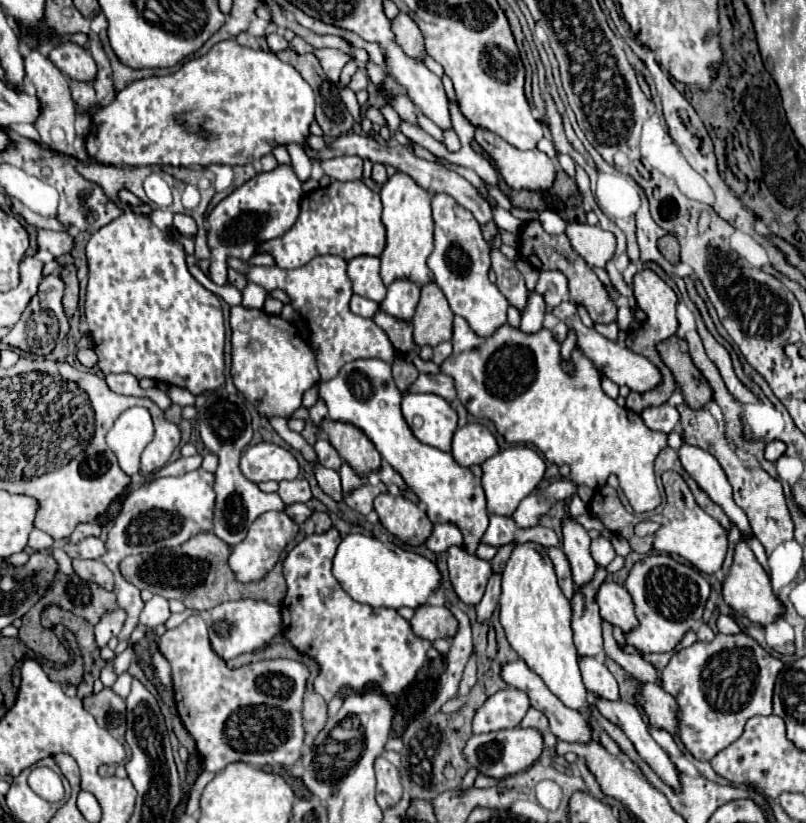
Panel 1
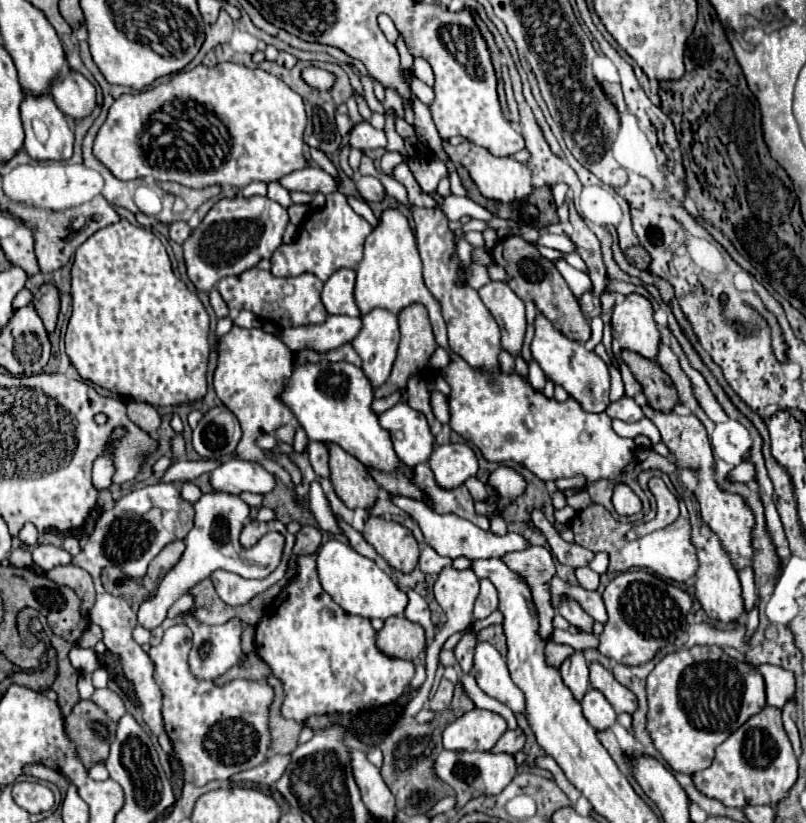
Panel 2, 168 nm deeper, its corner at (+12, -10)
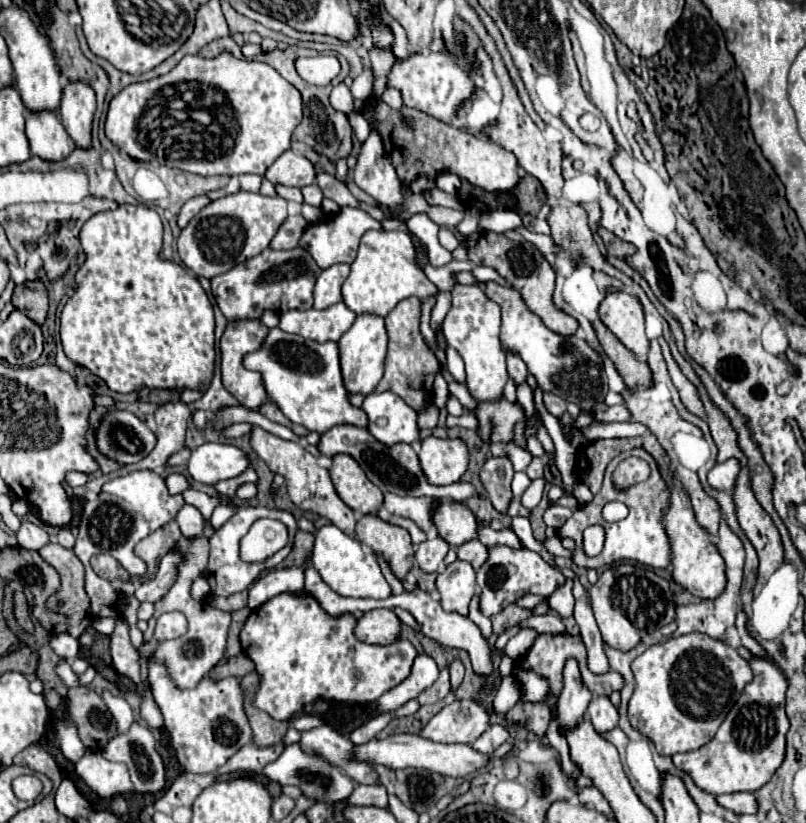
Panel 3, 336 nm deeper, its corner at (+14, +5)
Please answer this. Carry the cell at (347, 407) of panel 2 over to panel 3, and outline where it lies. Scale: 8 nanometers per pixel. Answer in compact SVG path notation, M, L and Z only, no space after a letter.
M273 327L269 329L263 345L243 357L243 365L261 373L269 399L285 413L289 421L317 433L325 433L343 423L359 425L363 429L367 427L365 413L349 405L349 393L343 387L343 377L339 371L337 343L317 343Z

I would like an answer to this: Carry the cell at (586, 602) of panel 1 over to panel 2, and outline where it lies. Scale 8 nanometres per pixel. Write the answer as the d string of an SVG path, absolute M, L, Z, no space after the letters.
M575 650L573 656L569 656L561 664L559 670L561 670L561 678L567 684L567 688L573 692L573 696L577 700L581 700L589 688L589 668L587 668L587 660L585 660L583 652Z

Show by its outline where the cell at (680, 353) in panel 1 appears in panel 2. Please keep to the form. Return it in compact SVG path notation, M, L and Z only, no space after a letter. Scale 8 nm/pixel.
M623 350L621 358L631 368L633 376L641 382L643 394L647 396L651 408L671 412L679 404L675 386L671 384L671 378L663 372L663 368L659 368L659 362L647 360L631 350Z

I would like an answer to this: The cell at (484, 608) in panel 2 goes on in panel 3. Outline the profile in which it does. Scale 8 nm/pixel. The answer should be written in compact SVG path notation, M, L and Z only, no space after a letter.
M475 595L473 597L473 603L471 603L471 607L469 607L469 619L481 629L481 633L483 633L483 637L485 639L489 639L491 635L493 635L493 629L491 629L491 621L479 611L479 597Z

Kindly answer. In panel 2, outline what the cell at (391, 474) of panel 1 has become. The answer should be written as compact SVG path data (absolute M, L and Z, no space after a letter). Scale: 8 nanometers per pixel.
M391 496L391 502L395 506L399 506L401 510L405 510L423 530L427 544L431 544L441 556L449 556L449 558L459 558L459 556L467 556L471 560L477 558L501 558L507 552L515 552L515 550L527 550L531 544L521 536L521 534L513 534L507 532L505 536L497 536L489 530L481 530L479 526L475 526L469 520L463 520L455 514L437 514L433 512L427 504L419 504L419 500L407 500L407 496Z

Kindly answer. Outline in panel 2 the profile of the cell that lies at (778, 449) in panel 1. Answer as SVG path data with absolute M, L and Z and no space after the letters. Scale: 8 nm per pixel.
M749 460L741 462L739 466L733 468L731 472L731 480L737 480L737 482L749 482L755 478L755 464L751 464Z

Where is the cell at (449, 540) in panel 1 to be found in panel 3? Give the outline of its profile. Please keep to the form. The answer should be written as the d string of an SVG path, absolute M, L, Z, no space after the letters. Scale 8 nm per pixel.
M433 537L433 539L427 539L421 545L417 545L415 561L421 571L437 573L443 567L443 559L445 559L447 551L449 551L447 541L443 541L441 537Z

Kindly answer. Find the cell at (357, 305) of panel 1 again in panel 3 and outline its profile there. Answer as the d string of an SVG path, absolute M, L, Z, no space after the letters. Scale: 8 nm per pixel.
M337 303L323 311L293 309L283 313L279 319L281 319L279 327L283 331L301 335L305 339L313 339L317 343L327 343L339 341L341 335L353 325L355 315L343 303Z

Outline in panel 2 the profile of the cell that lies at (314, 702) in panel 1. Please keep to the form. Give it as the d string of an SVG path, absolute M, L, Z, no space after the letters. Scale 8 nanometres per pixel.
M277 696L271 706L271 740L273 740L271 748L275 754L291 754L299 744L299 734L303 730L303 724L297 720L283 718L281 704L283 698Z

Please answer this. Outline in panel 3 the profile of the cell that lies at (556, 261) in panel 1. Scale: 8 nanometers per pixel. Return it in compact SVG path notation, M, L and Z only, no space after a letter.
M507 231L507 233L481 233L479 241L475 247L471 247L467 251L467 259L473 261L475 265L489 265L493 267L515 291L519 291L521 299L525 301L527 309L531 313L535 313L537 317L541 317L541 321L545 323L547 329L561 333L563 337L569 337L577 331L577 321L573 317L569 317L567 313L559 311L553 301L553 289L555 289L555 273L549 267L549 263L545 261L545 257L531 245L527 243L517 231Z

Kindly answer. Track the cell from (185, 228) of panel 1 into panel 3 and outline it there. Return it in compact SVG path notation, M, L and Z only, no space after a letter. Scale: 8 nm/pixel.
M199 195L199 197L193 197L193 199L189 199L183 207L181 207L181 213L179 213L179 227L183 229L183 227L187 227L187 223L203 209L203 207L207 207L211 203L211 199L207 197L207 195Z

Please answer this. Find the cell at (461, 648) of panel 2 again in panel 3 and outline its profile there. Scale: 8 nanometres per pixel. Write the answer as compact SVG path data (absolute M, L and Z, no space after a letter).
M457 659L455 663L451 663L449 673L451 673L451 691L457 691L457 687L463 681L463 663L461 663L461 659Z

